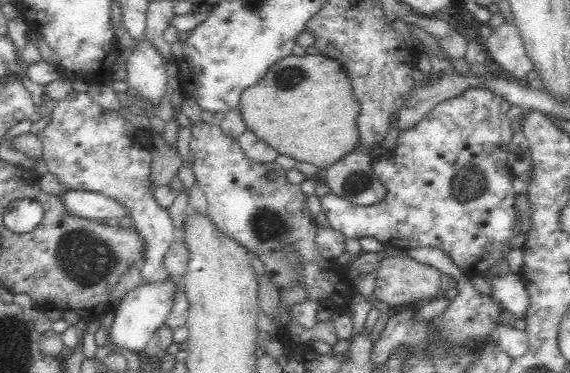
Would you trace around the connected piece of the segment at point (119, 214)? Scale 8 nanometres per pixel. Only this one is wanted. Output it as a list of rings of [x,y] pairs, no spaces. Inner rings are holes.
[[[65,189],[61,195],[66,209],[81,218],[101,221],[131,217],[130,211],[114,199],[101,193]]]

